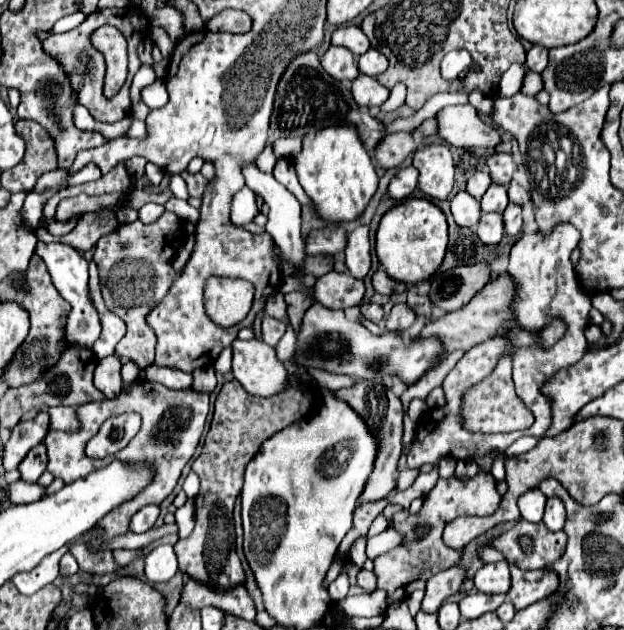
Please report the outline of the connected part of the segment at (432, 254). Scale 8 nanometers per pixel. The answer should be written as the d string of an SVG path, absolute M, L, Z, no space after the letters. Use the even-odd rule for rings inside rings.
M407 198L387 210L379 222L375 236L375 252L387 274L405 284L427 280L443 262L447 248L445 214L427 198Z

